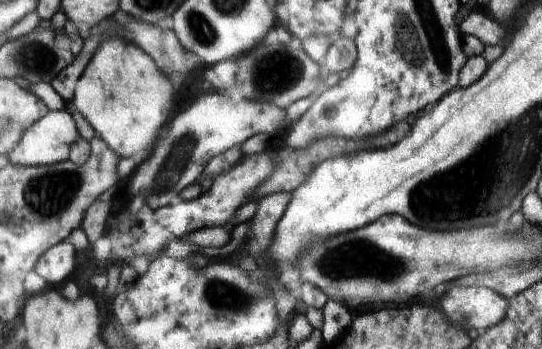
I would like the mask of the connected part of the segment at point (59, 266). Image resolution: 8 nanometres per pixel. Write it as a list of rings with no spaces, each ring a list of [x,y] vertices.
[[[67,240],[47,250],[35,266],[35,271],[47,281],[50,288],[65,281],[75,267],[75,249]]]

